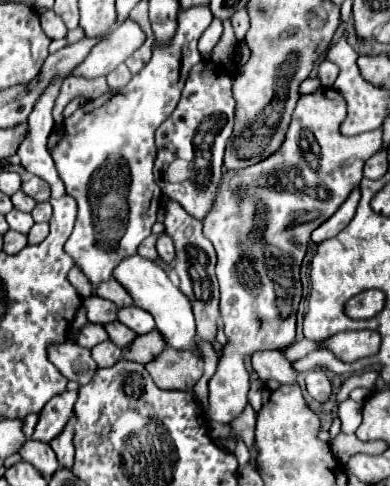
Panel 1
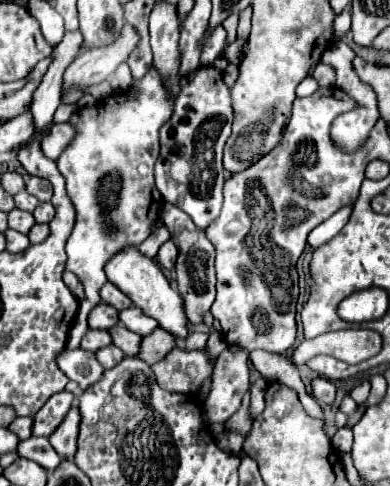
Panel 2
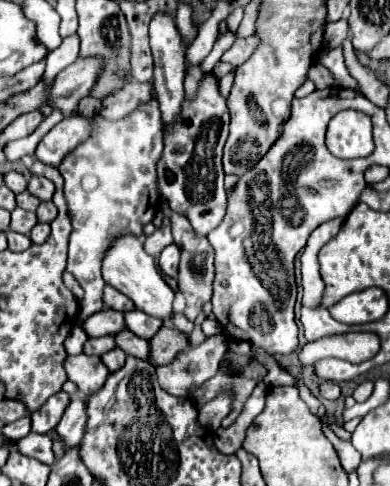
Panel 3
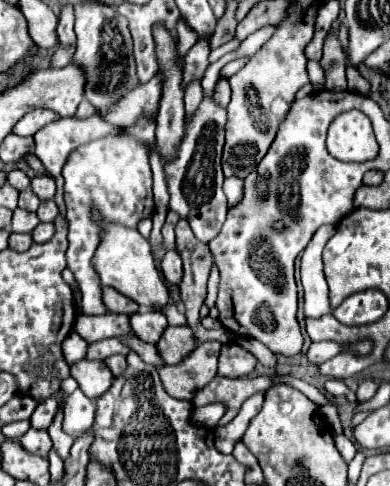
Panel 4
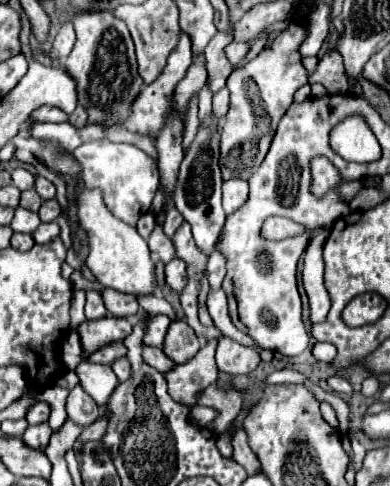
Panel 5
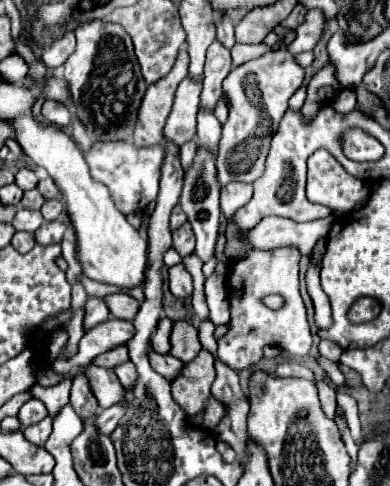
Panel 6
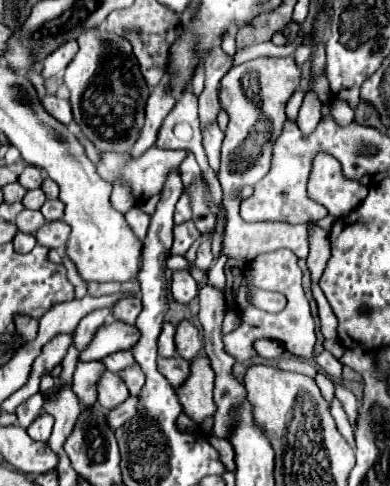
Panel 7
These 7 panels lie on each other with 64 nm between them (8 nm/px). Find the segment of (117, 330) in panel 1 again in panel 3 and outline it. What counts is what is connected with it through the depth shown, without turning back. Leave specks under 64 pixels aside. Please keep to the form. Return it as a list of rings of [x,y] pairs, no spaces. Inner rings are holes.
[[[130,330],[120,332],[120,336],[116,336],[116,344],[118,348],[122,348],[128,356],[136,356],[140,360],[148,360],[150,354],[150,344],[146,340],[140,340],[136,334],[132,334]]]

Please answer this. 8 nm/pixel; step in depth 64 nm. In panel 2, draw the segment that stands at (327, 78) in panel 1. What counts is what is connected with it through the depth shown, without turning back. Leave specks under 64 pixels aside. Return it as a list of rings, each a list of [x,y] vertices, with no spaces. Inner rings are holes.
[[[318,64],[312,72],[312,78],[320,84],[320,86],[334,86],[334,80],[336,80],[336,74],[330,66],[326,64]]]

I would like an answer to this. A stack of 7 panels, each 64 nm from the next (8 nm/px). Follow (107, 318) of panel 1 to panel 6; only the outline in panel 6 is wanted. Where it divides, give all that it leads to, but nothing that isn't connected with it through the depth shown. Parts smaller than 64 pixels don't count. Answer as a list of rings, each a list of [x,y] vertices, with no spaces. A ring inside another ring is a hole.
[[[110,318],[104,324],[98,324],[96,328],[92,328],[92,332],[84,334],[80,340],[80,350],[72,360],[58,360],[58,364],[54,364],[52,368],[58,374],[66,374],[66,372],[76,372],[76,368],[80,364],[90,364],[96,356],[124,346],[128,340],[132,340],[132,336],[136,334],[132,322],[124,322],[124,320],[116,320]]]

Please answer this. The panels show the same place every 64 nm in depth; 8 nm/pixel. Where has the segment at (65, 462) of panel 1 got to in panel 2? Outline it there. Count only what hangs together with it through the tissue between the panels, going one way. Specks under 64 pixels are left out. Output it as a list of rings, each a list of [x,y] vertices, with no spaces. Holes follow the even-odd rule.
[[[72,404],[64,422],[50,436],[50,444],[62,458],[76,454],[76,438],[78,438],[78,430],[80,430],[78,426],[80,426],[80,410],[76,404]]]

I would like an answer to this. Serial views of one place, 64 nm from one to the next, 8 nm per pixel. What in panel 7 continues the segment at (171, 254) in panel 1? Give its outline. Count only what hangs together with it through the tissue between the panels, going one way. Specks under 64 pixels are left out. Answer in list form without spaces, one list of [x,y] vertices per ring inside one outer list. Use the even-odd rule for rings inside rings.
[[[174,272],[170,290],[174,300],[180,304],[190,304],[198,296],[198,284],[190,272]]]

